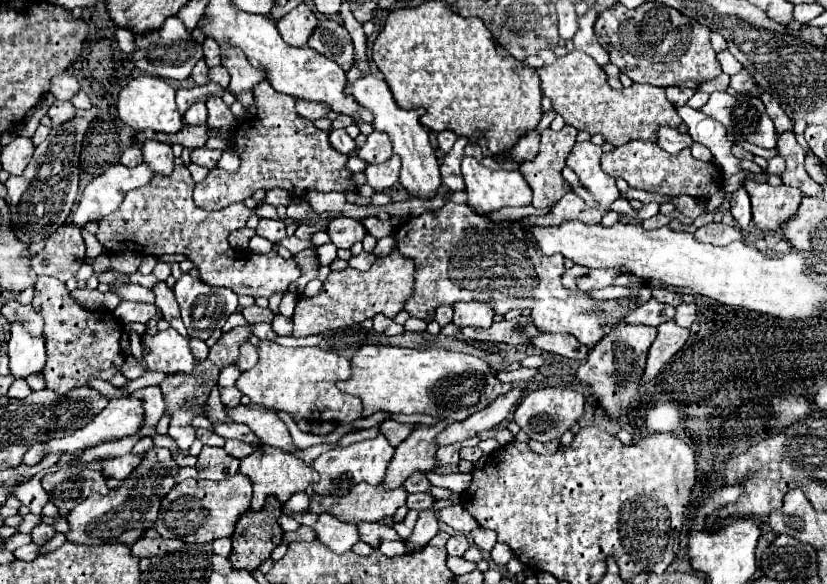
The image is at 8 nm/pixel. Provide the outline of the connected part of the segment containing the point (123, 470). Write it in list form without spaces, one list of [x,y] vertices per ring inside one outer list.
[[[122,455],[122,457],[116,457],[116,459],[108,459],[108,461],[102,461],[102,467],[104,467],[104,475],[106,477],[114,477],[118,481],[122,481],[124,477],[128,477],[128,473],[132,473],[132,469],[136,469],[136,465],[140,465],[140,457],[142,455]]]

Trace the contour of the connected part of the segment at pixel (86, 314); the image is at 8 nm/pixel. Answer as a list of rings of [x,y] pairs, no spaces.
[[[38,277],[32,307],[44,317],[48,361],[42,373],[46,377],[48,389],[64,395],[78,385],[88,385],[88,379],[108,381],[110,377],[120,373],[120,367],[124,363],[124,357],[120,353],[122,327],[110,311],[88,311],[80,307],[66,285],[56,281],[54,277]]]

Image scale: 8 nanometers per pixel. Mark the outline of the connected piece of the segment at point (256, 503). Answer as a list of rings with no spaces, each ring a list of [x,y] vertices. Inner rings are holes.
[[[264,443],[256,445],[254,447],[254,453],[250,457],[242,459],[238,473],[246,475],[252,481],[252,485],[254,485],[252,509],[262,509],[266,495],[274,495],[280,503],[286,503],[294,493],[306,491],[308,485],[312,485],[314,481],[318,481],[316,471],[310,465],[306,465],[302,459],[298,459],[298,457],[294,457],[294,455],[282,451],[282,449],[268,447]]]

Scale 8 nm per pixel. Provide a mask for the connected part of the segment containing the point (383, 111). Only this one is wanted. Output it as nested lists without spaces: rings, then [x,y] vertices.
[[[372,73],[356,79],[354,83],[346,83],[344,93],[348,93],[358,105],[362,105],[374,113],[374,129],[376,131],[386,131],[390,135],[394,153],[400,155],[400,159],[402,159],[402,169],[400,169],[402,187],[414,197],[432,199],[440,187],[440,173],[438,173],[438,159],[428,141],[428,131],[420,123],[420,117],[424,115],[424,111],[422,109],[412,109],[412,111],[400,109],[394,101],[386,81],[380,75],[372,75]]]

